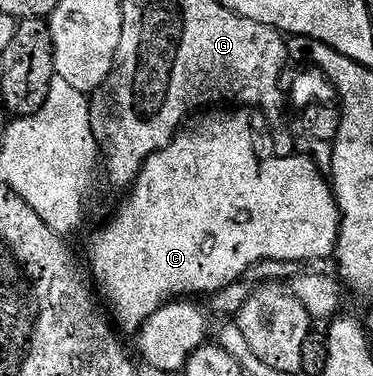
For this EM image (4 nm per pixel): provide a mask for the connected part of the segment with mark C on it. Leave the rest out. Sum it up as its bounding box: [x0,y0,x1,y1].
[88,107,340,334]

